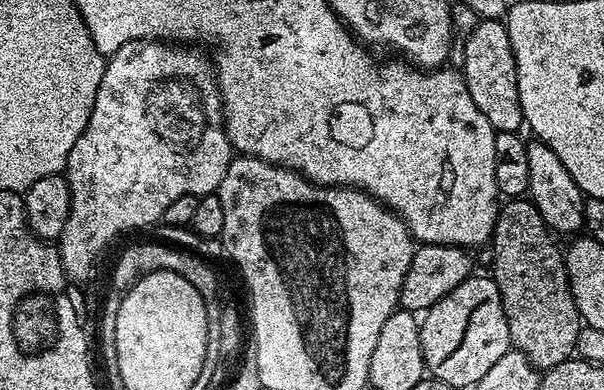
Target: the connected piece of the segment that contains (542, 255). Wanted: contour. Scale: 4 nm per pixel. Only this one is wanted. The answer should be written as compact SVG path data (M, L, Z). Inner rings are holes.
M511 199L495 217L495 232L489 242L489 249L495 252L493 276L509 323L512 346L540 371L557 367L557 363L575 353L581 328L579 308L567 281L567 266L554 239L531 200Z

